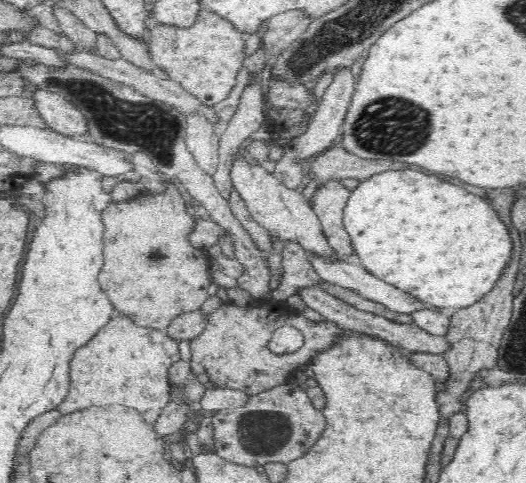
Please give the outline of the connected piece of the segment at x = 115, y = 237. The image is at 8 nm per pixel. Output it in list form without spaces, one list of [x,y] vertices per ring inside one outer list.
[[[159,175],[157,184],[161,186],[161,190],[143,190],[131,198],[111,199],[102,208],[100,219],[103,225],[103,246],[96,279],[115,310],[121,310],[131,322],[139,326],[163,330],[173,317],[193,312],[202,304],[208,297],[207,289],[211,277],[206,249],[189,241],[196,220],[187,212],[187,200],[175,184],[175,175]]]

